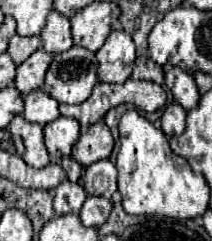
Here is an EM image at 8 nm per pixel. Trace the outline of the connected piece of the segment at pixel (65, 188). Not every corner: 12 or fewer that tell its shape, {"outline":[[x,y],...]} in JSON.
{"outline":[[63,181],[53,189],[57,215],[79,213],[87,193]]}

